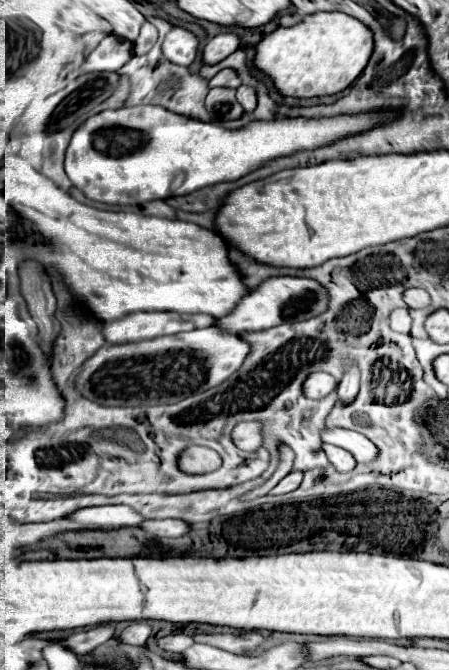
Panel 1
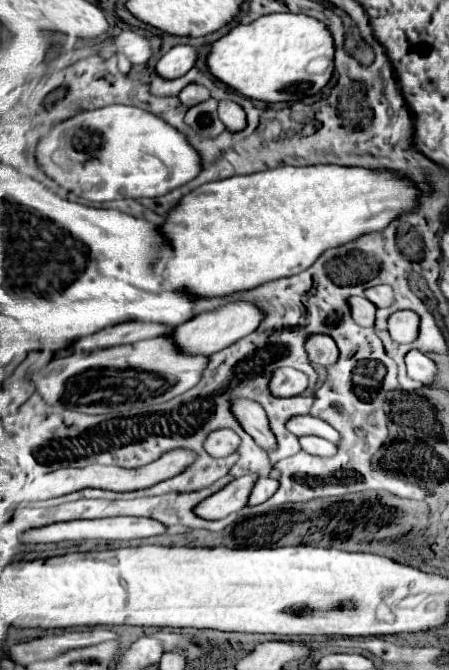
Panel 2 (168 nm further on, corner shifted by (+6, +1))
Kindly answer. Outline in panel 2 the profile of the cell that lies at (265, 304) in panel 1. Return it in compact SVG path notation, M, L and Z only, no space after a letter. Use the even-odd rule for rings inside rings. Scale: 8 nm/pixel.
M235 302L235 304L227 304L227 306L221 306L213 312L205 312L205 314L199 314L179 326L175 326L171 332L163 334L165 338L175 338L179 350L187 350L187 354L215 354L227 346L231 346L231 342L237 342L239 338L251 334L253 330L257 330L259 322L263 318L263 312L257 310L255 304L249 304L249 302Z

